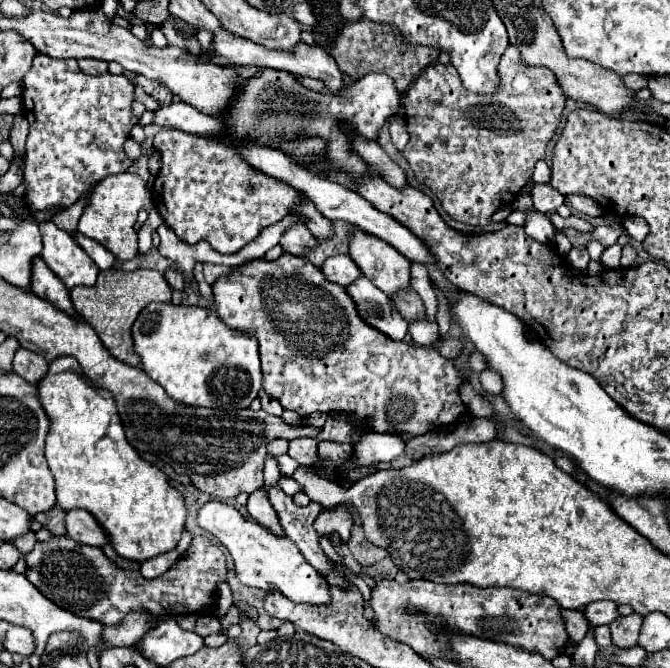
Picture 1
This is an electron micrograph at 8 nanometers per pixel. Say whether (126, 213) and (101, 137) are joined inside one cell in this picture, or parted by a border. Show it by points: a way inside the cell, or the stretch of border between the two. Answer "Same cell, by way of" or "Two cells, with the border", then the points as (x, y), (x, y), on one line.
Two cells, with the border (92, 190), (92, 186), (95, 186), (99, 181), (101, 181), (101, 179), (109, 177), (109, 175), (118, 175), (121, 173), (126, 173), (129, 170)

